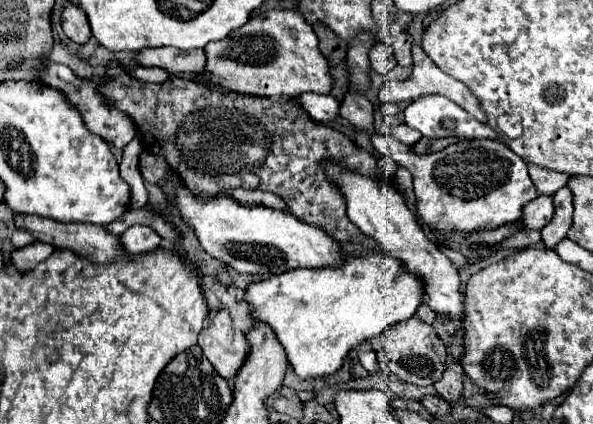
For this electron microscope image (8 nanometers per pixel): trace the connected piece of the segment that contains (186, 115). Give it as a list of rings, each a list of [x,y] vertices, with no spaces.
[[[113,63],[107,73],[109,83],[101,85],[99,91],[135,121],[141,141],[145,143],[143,147],[167,159],[195,195],[217,195],[235,187],[271,191],[287,203],[297,219],[321,227],[337,241],[361,243],[363,233],[353,223],[347,227],[345,199],[321,171],[319,161],[323,157],[335,157],[349,165],[349,169],[379,177],[377,161],[341,131],[313,123],[293,99],[281,103],[269,97],[221,93],[187,79],[161,85],[139,83],[117,63]]]

